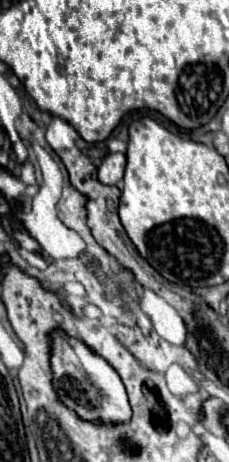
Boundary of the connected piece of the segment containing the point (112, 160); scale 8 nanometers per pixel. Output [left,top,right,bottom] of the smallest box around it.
[98,154,126,184]

